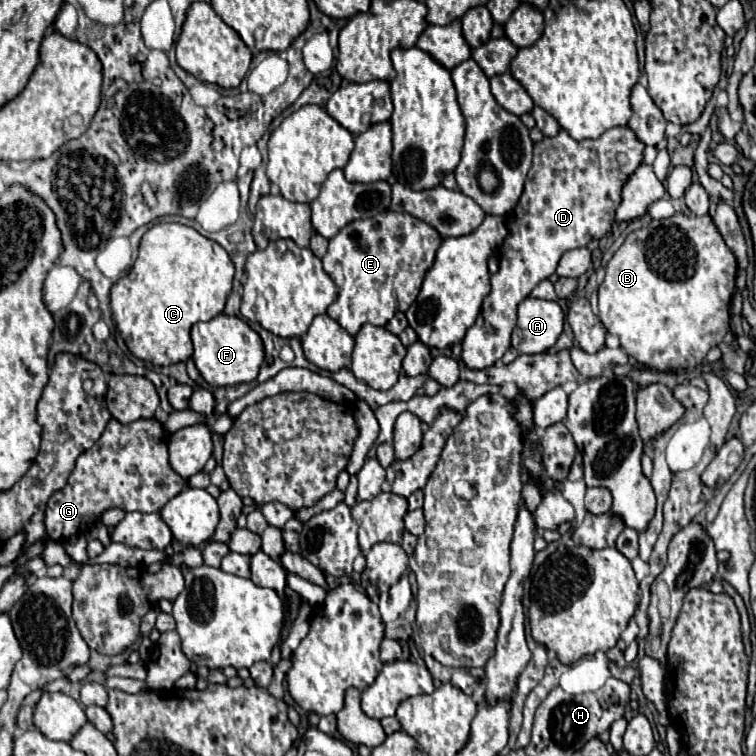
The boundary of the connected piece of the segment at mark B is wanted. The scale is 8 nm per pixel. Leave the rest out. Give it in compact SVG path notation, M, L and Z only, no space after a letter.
M673 215L671 219L663 219L663 221L651 221L647 227L637 229L633 233L627 235L625 243L621 245L621 249L613 255L613 259L607 265L607 275L605 281L599 285L599 317L605 325L605 329L613 335L619 337L621 341L621 349L635 357L641 365L653 369L653 371L677 371L677 369L691 369L703 363L707 351L715 345L719 345L729 329L729 321L731 321L731 313L729 313L729 303L733 297L733 289L735 289L735 271L737 271L737 261L733 251L725 245L723 237L719 235L717 227L713 225L711 217L685 217L685 215Z

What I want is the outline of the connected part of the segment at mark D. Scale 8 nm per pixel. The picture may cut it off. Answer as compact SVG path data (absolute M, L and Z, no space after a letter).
M615 127L605 131L599 139L591 141L575 141L565 131L557 137L545 137L543 141L535 143L533 149L533 165L525 179L523 195L511 213L507 225L509 235L501 245L499 251L499 271L491 275L491 293L483 299L481 313L475 325L467 331L463 339L463 353L461 359L469 369L485 369L497 361L497 345L499 345L499 359L511 347L511 331L517 319L517 305L527 299L533 287L555 273L561 255L569 249L585 247L593 237L601 239L615 221L615 209L621 203L621 187L633 175L633 171L641 165L643 159L643 143L637 141L635 133L629 127Z

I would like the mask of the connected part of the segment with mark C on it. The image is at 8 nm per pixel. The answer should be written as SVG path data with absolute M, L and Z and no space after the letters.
M181 223L153 225L141 239L139 255L131 271L123 275L111 289L111 313L129 351L135 357L149 361L157 367L187 361L193 355L193 345L189 337L191 327L199 321L209 321L219 313L223 313L223 307L231 293L233 273L235 267L227 251L219 243L199 235L193 227Z

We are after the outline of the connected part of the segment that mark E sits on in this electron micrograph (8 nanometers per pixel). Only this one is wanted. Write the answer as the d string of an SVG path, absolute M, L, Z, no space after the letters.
M383 211L375 219L357 219L329 239L329 251L321 259L325 273L339 289L327 315L335 319L351 337L369 323L383 327L395 311L407 311L419 295L421 283L433 267L441 237L425 221L409 213Z

